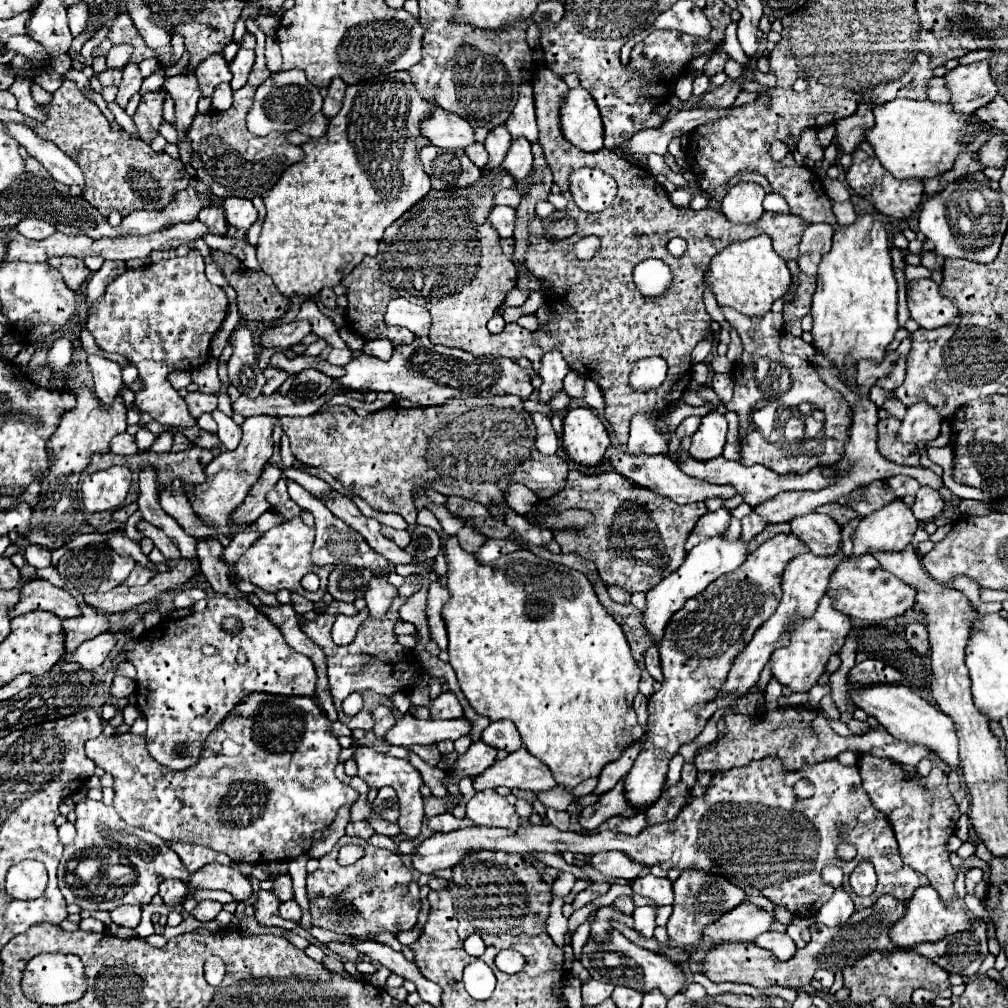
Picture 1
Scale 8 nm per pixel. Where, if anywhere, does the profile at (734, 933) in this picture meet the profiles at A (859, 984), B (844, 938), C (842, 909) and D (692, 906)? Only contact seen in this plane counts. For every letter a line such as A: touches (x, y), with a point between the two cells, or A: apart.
A: apart
B: touches (733, 941)
C: apart
D: touches (719, 918)

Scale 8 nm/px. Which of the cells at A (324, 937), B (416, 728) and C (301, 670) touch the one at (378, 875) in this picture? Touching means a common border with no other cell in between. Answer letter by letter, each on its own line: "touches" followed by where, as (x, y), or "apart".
A: touches (327, 929)
B: apart
C: apart

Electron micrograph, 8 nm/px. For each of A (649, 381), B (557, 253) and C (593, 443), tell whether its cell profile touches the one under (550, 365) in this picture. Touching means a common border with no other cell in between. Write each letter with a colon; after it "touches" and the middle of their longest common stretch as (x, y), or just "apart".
A: apart
B: touches (563, 357)
C: apart

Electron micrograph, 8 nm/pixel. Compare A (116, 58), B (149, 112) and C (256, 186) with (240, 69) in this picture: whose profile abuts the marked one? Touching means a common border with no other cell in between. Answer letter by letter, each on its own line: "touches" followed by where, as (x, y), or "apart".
A: apart
B: apart
C: touches (249, 73)

